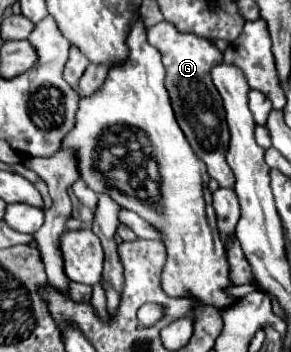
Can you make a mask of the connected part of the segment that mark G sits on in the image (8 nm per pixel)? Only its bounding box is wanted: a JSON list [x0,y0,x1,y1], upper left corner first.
[148,21,234,187]

